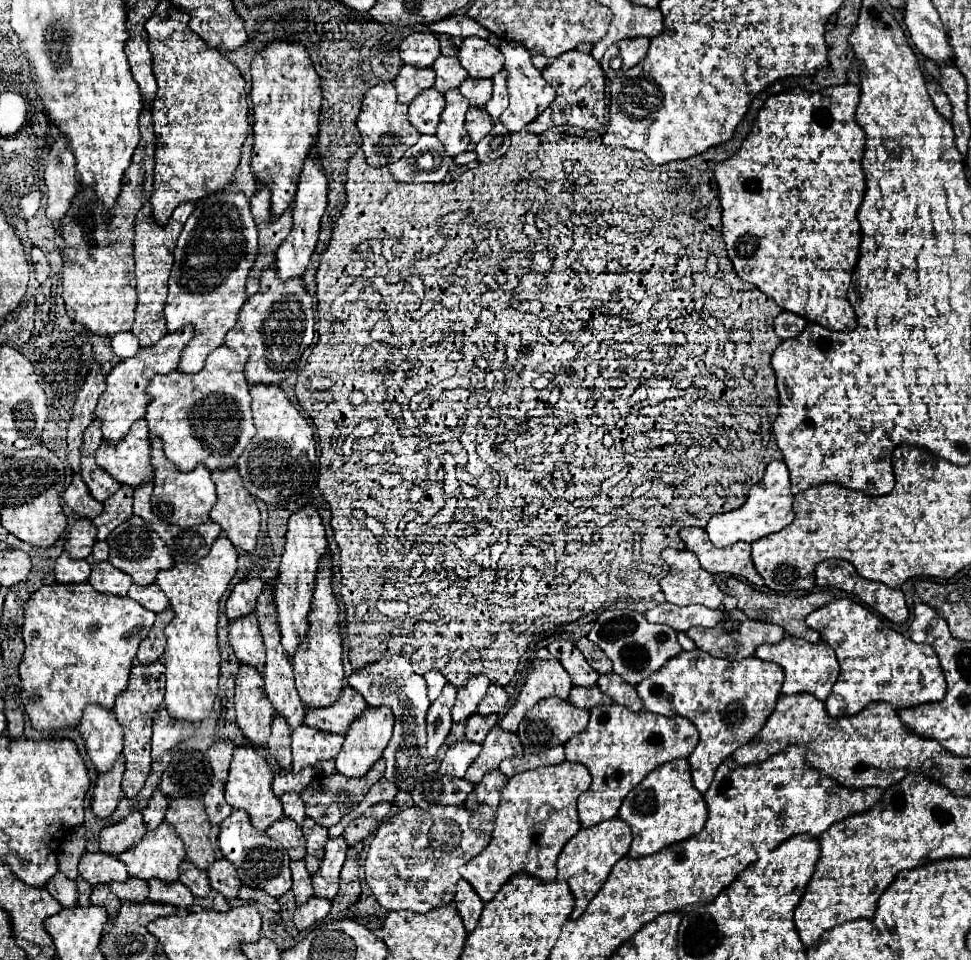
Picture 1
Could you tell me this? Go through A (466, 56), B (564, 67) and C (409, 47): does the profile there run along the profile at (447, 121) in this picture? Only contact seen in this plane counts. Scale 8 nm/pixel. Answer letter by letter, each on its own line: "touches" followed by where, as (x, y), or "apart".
A: apart
B: apart
C: apart

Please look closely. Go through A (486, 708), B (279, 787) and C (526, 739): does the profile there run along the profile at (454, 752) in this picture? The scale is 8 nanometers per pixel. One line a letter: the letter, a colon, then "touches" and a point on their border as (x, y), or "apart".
A: apart
B: apart
C: apart

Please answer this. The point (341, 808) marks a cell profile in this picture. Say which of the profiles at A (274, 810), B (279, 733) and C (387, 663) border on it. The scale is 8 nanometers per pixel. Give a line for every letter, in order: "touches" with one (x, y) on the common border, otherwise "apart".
A: apart
B: apart
C: touches (385, 765)

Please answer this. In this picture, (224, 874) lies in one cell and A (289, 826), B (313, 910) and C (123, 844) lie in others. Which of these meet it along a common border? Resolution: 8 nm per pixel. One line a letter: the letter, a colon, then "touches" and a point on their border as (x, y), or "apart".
A: apart
B: apart
C: apart

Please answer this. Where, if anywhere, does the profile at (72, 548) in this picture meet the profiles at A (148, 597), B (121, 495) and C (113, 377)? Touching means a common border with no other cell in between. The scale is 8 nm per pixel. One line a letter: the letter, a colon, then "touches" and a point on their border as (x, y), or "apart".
A: apart
B: touches (96, 530)
C: apart

